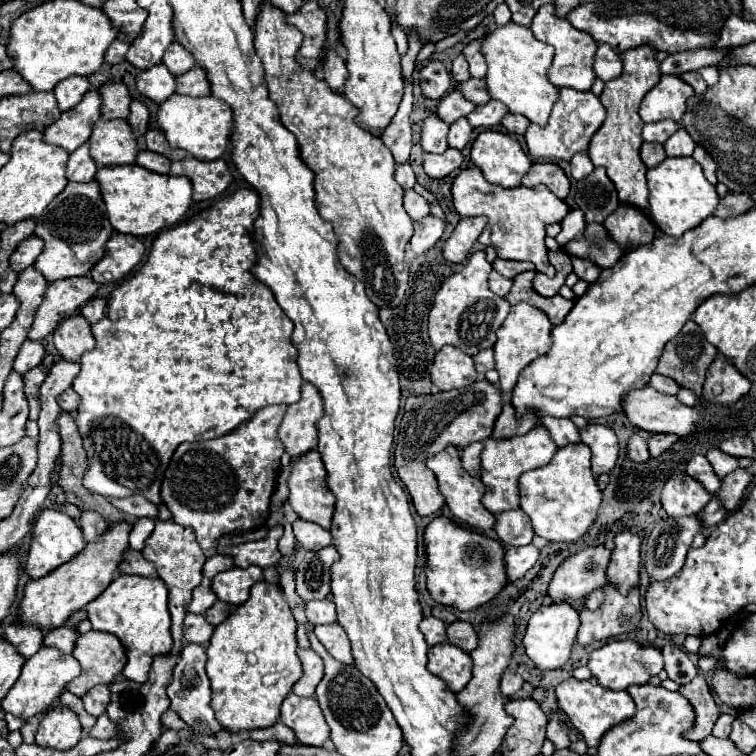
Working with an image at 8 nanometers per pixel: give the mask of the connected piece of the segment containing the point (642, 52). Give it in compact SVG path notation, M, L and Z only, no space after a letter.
M639 46L635 50L623 52L621 60L623 60L623 74L615 80L605 82L605 90L599 96L601 104L607 110L607 118L603 122L603 126L595 132L595 136L591 138L591 146L587 150L591 162L595 168L603 166L607 170L607 176L611 178L611 182L615 184L617 192L619 192L619 200L621 204L627 206L635 206L639 210L643 210L649 216L649 190L647 190L647 182L645 182L645 174L647 174L647 166L643 166L643 160L639 156L641 150L641 128L643 128L643 120L639 118L639 104L645 98L645 94L649 90L653 90L653 86L657 86L661 74L659 74L659 64L655 62L655 50L649 46Z

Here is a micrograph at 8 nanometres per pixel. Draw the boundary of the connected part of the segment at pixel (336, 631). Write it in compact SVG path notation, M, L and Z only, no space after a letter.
M333 622L333 624L321 624L315 626L315 636L319 638L319 642L327 648L327 652L337 658L343 664L351 664L353 656L351 656L351 644L349 638L345 634L345 630Z

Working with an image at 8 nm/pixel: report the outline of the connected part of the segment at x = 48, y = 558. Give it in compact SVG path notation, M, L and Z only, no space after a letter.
M43 510L33 524L31 548L29 548L25 570L31 578L43 578L49 572L53 572L55 568L59 568L65 562L69 562L71 558L75 558L77 554L81 554L85 546L87 546L87 542L81 534L81 528L77 526L77 522L73 518L69 518L67 514L57 512L57 510Z

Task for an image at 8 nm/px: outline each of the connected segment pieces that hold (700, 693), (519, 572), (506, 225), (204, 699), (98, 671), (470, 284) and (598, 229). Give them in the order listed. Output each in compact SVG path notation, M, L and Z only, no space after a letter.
M697 674L689 684L683 684L679 688L679 692L693 704L697 720L695 720L695 728L687 732L687 738L691 740L703 740L705 736L711 734L715 720L719 718L719 708L713 700L711 688L705 680L703 674Z
M533 544L519 546L519 548L505 546L505 576L507 576L507 582L519 580L533 566L537 556L539 556L539 550Z
M465 168L461 170L451 186L453 192L453 206L461 216L487 216L488 223L478 241L485 246L495 246L499 258L507 260L529 260L535 264L535 270L553 276L555 268L547 260L545 248L545 226L557 224L569 214L569 206L551 194L547 186L535 188L503 188L485 180L479 168Z
M187 644L183 648L183 652L179 654L179 662L173 670L173 680L167 686L167 696L171 700L171 708L181 716L181 720L195 732L195 734L203 734L203 736L213 736L221 730L221 726L217 724L213 710L209 708L209 700L211 700L211 688L209 688L209 678L205 674L205 662L207 662L207 654L205 648L201 644Z
M87 632L79 636L73 656L79 660L83 672L79 678L71 680L71 690L75 696L85 696L93 686L111 684L127 662L123 644L109 632Z
M473 252L467 260L467 266L443 282L429 312L429 338L435 350L451 344L465 354L475 356L479 350L491 348L495 344L495 332L507 318L511 304L489 290L487 278L491 270L493 266L487 262L485 252Z
M587 224L585 236L581 240L571 240L565 250L581 258L591 258L601 268L611 268L623 256L623 250L611 242L601 224Z

